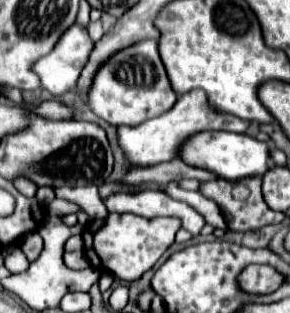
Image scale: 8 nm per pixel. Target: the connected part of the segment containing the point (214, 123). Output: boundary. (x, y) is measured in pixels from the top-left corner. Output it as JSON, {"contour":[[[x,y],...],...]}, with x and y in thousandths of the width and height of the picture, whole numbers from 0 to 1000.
{"contour":[[[659,291],[659,297],[624,304],[583,355],[569,355],[528,380],[507,380],[466,406],[410,399],[403,450],[410,450],[410,470],[431,495],[431,508],[445,514],[445,527],[514,534],[514,527],[541,527],[562,514],[617,508],[631,457],[693,419],[838,425],[845,412],[852,412],[852,387],[803,374],[803,367],[755,367],[755,355],[728,355],[728,342],[714,342],[714,310],[700,304],[700,291]]]}

